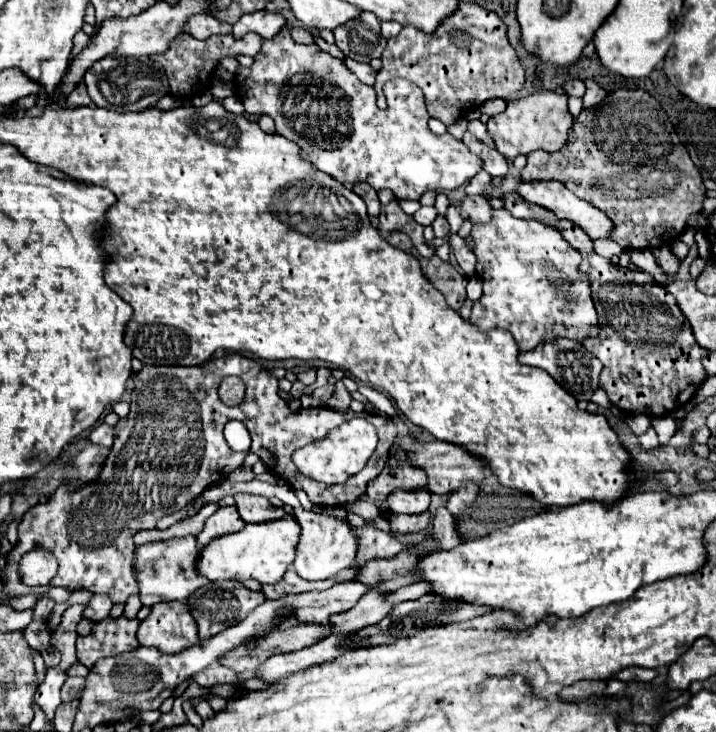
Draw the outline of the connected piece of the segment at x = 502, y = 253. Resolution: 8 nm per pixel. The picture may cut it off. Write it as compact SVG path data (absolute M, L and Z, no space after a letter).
M493 210L491 222L473 224L471 238L475 240L473 252L477 256L475 272L483 278L483 296L473 304L469 322L475 324L481 332L491 328L509 330L521 350L531 350L539 342L551 340L555 336L551 328L579 328L583 320L583 328L597 328L599 334L599 326L595 324L597 312L591 300L589 282L577 270L581 264L581 254L563 240L559 230L537 220L515 218L507 210Z

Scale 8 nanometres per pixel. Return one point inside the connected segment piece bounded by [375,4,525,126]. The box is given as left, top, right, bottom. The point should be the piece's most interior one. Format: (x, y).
(468, 60)

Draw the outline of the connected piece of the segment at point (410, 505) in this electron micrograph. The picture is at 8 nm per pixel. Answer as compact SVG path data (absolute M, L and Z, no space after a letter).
M427 490L421 492L393 492L387 498L387 506L393 514L421 514L429 508L431 494Z

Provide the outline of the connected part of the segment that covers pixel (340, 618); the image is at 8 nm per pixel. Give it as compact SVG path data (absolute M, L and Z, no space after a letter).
M373 588L351 610L329 616L329 624L331 624L329 634L347 634L347 632L355 632L365 626L377 624L393 608L385 598L387 594L381 594L379 590Z

